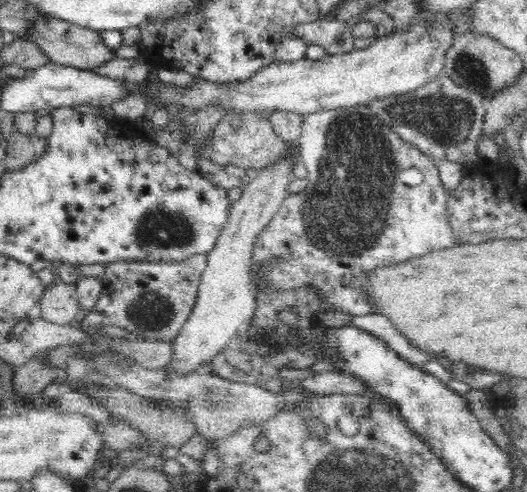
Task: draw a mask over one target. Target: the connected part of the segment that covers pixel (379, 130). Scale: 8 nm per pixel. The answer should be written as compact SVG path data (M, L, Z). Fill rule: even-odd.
M366 105L351 106L345 109L321 110L321 112L307 115L302 125L302 134L298 144L299 154L297 155L297 160L304 164L309 172L308 185L302 191L288 196L287 200L280 206L277 214L273 216L271 222L259 233L257 240L255 240L256 244L251 264L252 274L256 274L256 270L263 263L276 262L275 266L271 268L271 272L267 272L263 276L265 285L271 285L275 291L295 289L296 286L317 286L317 289L321 290L321 299L323 299L325 304L329 303L329 308L342 310L355 316L363 316L363 314L373 313L373 308L375 308L373 303L369 303L369 295L365 293L368 280L366 273L369 270L409 261L410 259L421 257L434 251L449 249L456 245L453 227L451 227L451 223L447 219L446 204L448 192L441 181L437 164L432 158L422 154L415 146L401 141L401 137L385 126L385 124L381 124L381 121L373 116L373 112Z

